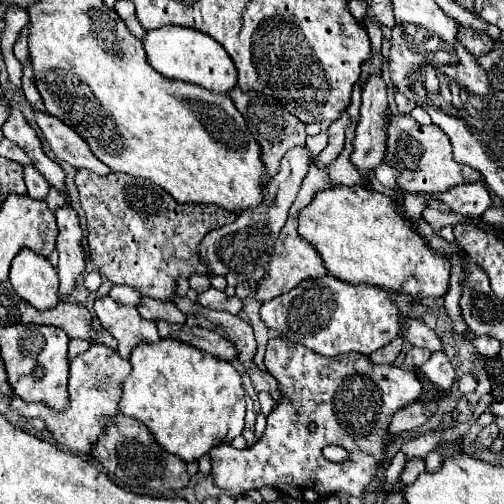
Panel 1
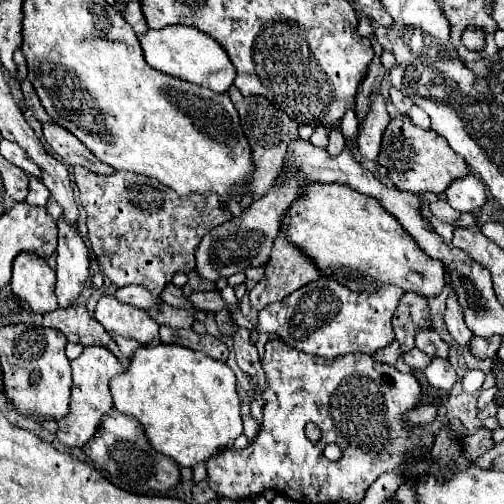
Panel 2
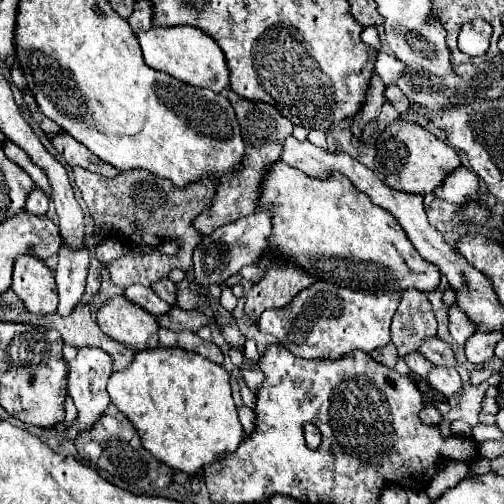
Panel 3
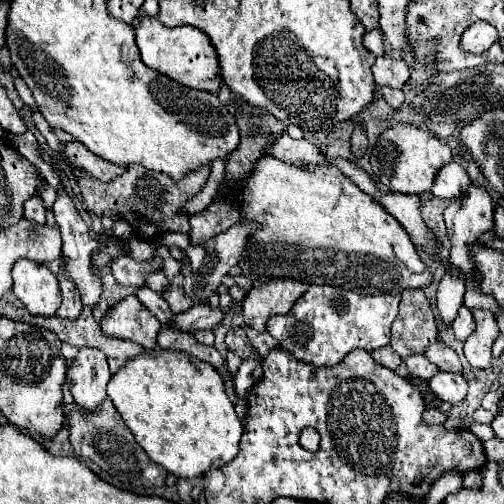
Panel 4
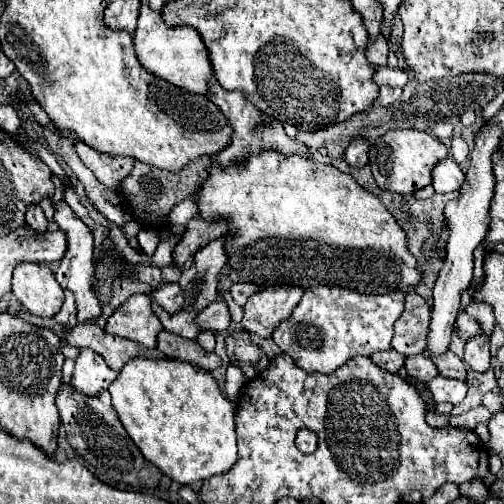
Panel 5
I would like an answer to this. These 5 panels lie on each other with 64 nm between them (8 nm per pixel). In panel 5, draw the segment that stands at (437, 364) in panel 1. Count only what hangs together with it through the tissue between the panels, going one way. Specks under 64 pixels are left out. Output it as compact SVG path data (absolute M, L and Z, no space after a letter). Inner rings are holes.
M436 376L430 380L430 392L436 402L450 402L450 404L460 404L466 398L468 386L464 380L456 378L446 378L446 376Z

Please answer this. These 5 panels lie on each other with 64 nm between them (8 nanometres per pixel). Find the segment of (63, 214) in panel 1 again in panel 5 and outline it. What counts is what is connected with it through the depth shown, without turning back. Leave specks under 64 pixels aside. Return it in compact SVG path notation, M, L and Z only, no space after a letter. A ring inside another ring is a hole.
M64 290L64 294L66 294L66 300L62 304L62 310L54 316L54 320L64 324L64 326L76 326L78 324L78 320L76 320L76 304L74 304L76 300L74 300L72 292L68 292L68 290Z

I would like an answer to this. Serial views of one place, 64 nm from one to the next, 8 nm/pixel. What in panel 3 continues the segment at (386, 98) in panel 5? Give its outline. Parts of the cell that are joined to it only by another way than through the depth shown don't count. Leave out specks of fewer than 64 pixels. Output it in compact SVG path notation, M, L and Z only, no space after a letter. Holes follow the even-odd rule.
M388 86L386 88L386 98L400 114L404 114L410 108L410 100L404 96L404 92L398 86Z

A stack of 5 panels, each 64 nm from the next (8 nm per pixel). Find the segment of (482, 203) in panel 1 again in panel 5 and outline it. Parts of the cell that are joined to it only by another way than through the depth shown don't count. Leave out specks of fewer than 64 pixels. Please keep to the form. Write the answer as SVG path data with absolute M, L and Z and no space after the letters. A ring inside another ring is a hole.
M448 156L446 160L436 164L432 172L432 180L434 180L432 186L436 194L452 194L454 190L460 190L460 186L464 184L464 172L454 162L454 158Z

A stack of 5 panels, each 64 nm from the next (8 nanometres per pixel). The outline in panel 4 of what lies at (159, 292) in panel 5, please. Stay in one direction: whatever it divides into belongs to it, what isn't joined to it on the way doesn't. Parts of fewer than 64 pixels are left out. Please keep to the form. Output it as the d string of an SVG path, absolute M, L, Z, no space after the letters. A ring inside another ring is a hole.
M172 286L166 294L164 300L170 304L172 312L184 312L188 308L192 308L192 300L188 298L188 294L180 288L180 286Z

